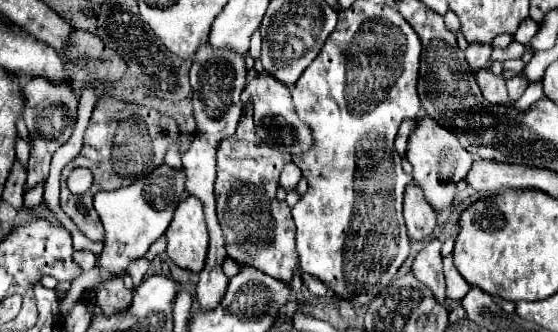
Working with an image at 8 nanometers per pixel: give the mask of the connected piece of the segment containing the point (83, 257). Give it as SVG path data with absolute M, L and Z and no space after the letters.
M87 249L74 251L73 260L83 268L83 270L91 270L95 266L95 254Z

